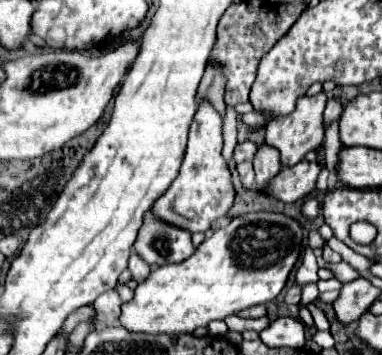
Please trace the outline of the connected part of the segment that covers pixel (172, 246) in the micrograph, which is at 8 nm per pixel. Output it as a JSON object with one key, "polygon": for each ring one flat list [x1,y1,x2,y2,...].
{"polygon":[[148,210,144,218,146,220,138,232,134,250,148,264,176,264,192,256,192,232,158,220,152,210]]}

